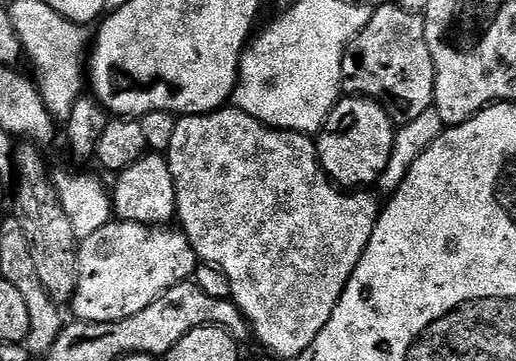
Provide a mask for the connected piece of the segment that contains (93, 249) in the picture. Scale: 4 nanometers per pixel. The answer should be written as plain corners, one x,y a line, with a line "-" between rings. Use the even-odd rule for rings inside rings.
114,219
80,242
77,262
81,278
71,302
72,316
78,321
111,323
139,315
163,291
190,280
199,258
180,228
150,227

